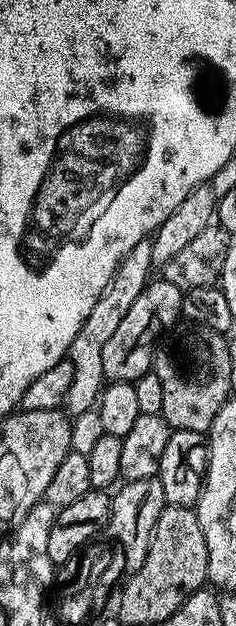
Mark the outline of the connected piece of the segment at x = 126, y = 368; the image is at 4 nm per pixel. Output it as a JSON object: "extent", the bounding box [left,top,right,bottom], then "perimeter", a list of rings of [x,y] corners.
{"extent":[102,278,184,381],"perimeter":[[[163,278],[153,279],[134,298],[134,306],[126,310],[126,318],[118,322],[118,330],[102,346],[102,370],[109,381],[142,378],[142,374],[153,371],[154,353],[162,337],[181,319],[180,311],[184,292],[174,282]]]}

